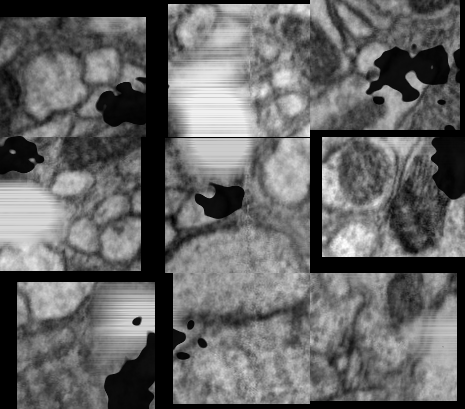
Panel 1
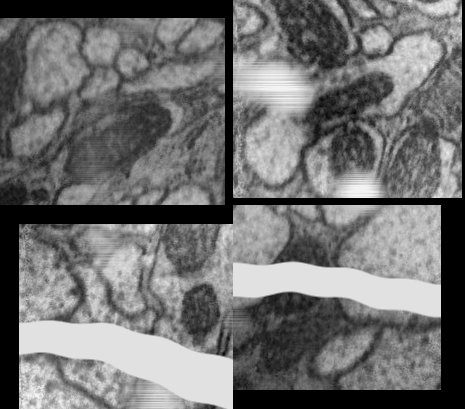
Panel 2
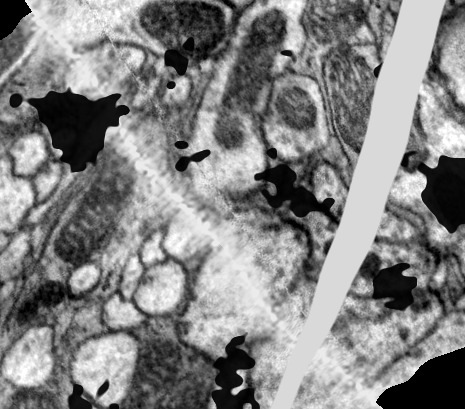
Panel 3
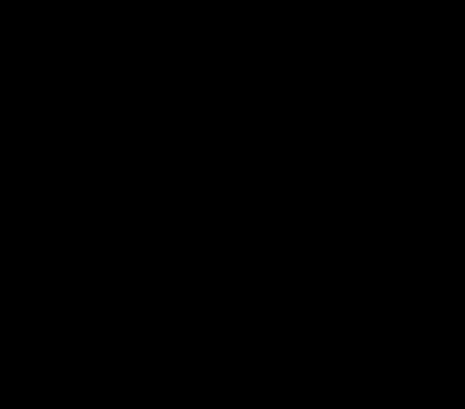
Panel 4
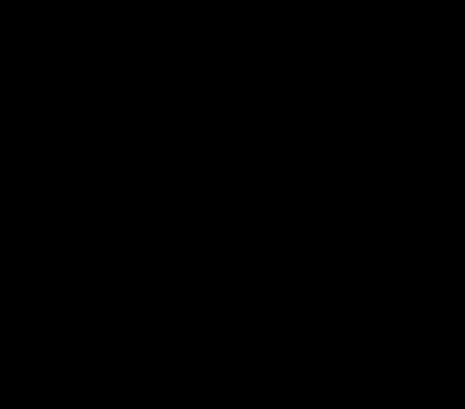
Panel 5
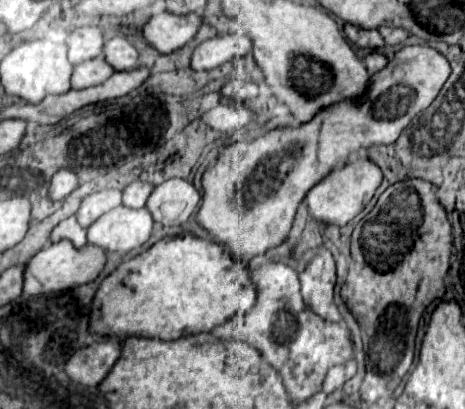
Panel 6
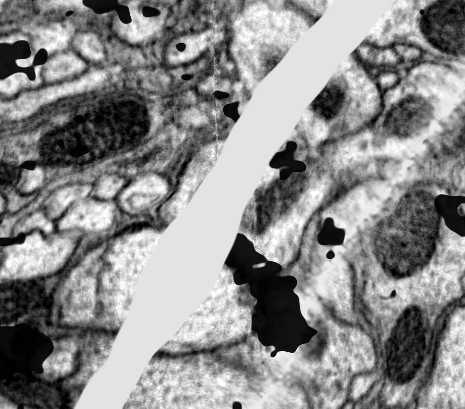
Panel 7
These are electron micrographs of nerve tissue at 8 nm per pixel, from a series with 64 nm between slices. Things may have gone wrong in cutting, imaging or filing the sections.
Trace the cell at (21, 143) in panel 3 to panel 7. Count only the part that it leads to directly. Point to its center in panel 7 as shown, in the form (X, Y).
(51, 36)

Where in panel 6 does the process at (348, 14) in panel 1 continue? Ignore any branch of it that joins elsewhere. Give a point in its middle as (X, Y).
(364, 39)

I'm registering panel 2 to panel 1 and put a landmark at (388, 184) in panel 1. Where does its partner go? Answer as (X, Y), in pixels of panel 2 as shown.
(377, 169)

